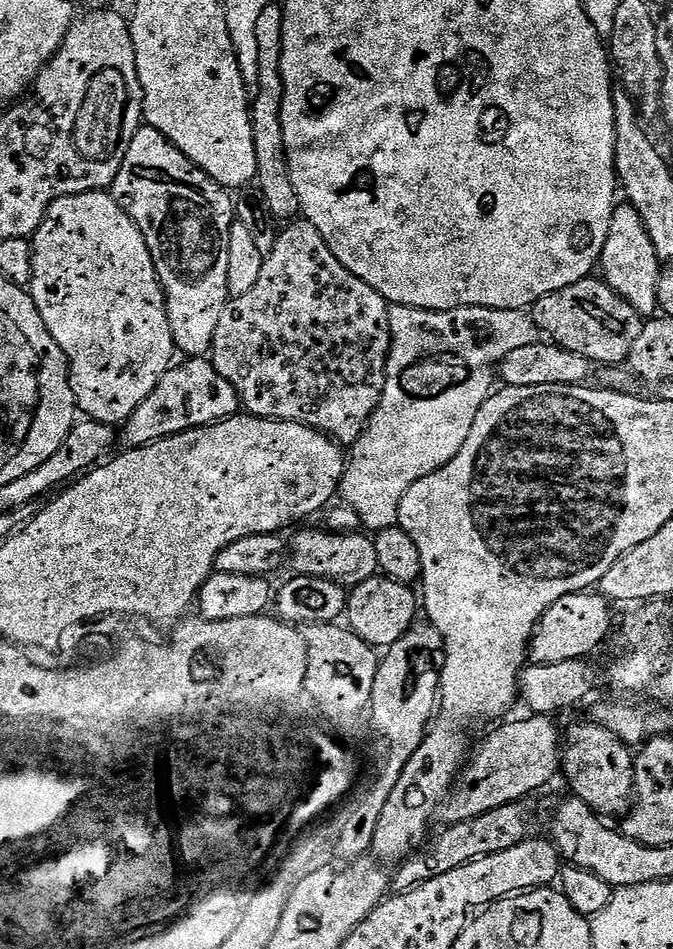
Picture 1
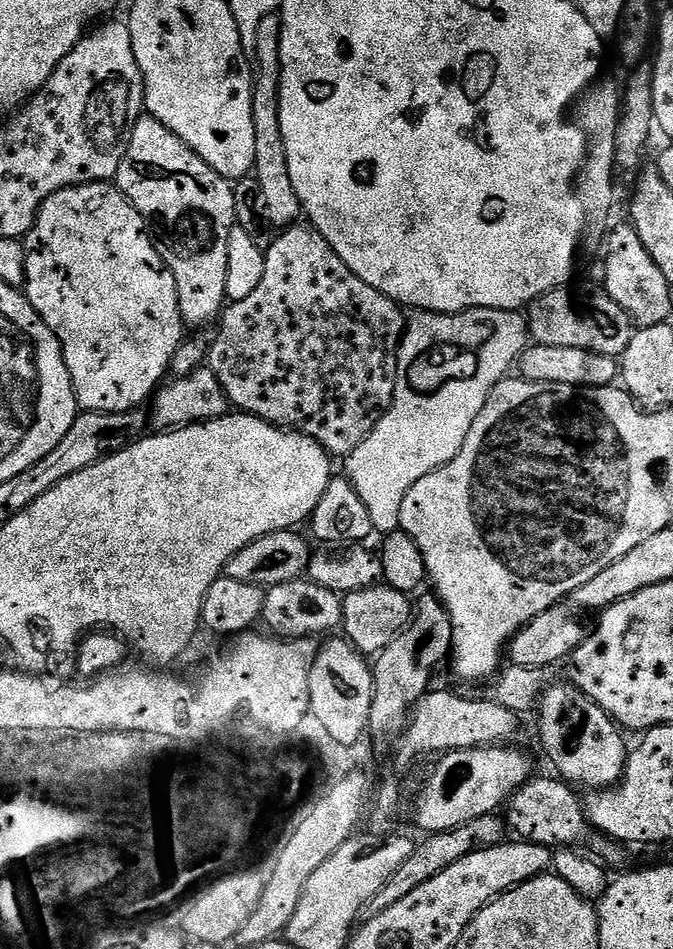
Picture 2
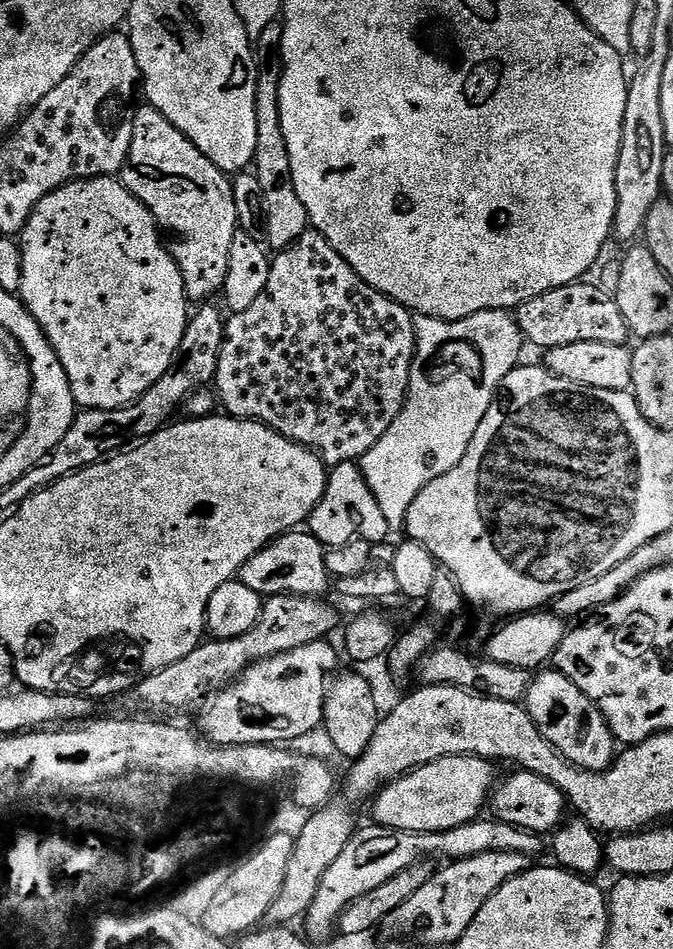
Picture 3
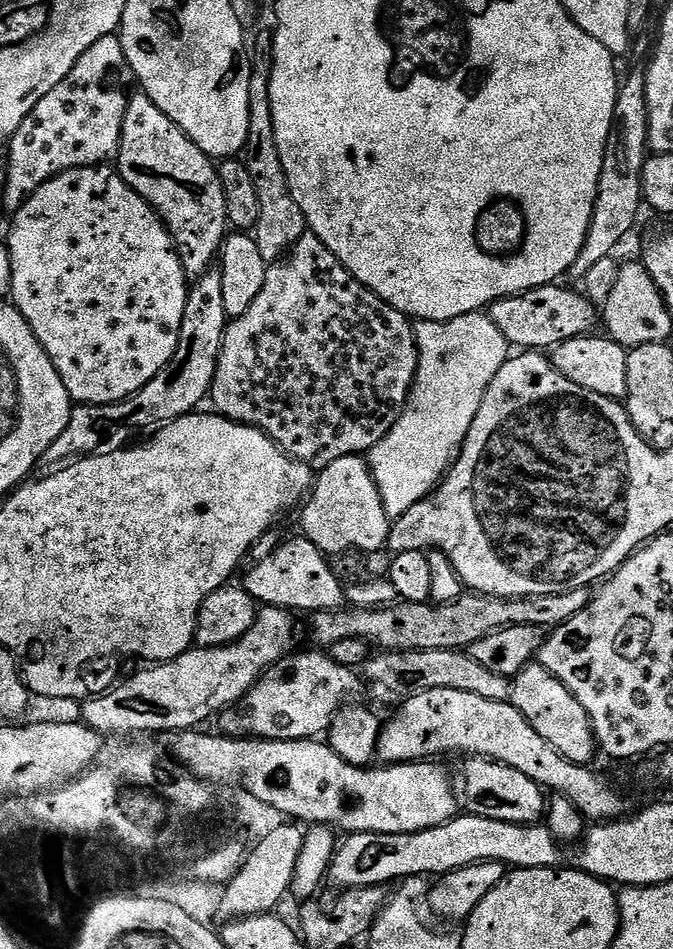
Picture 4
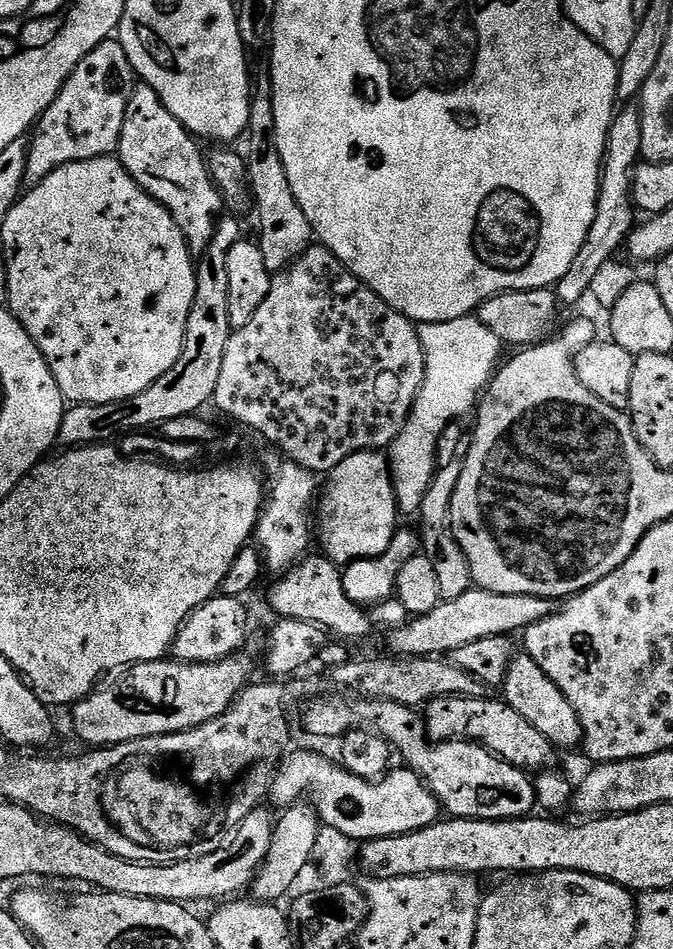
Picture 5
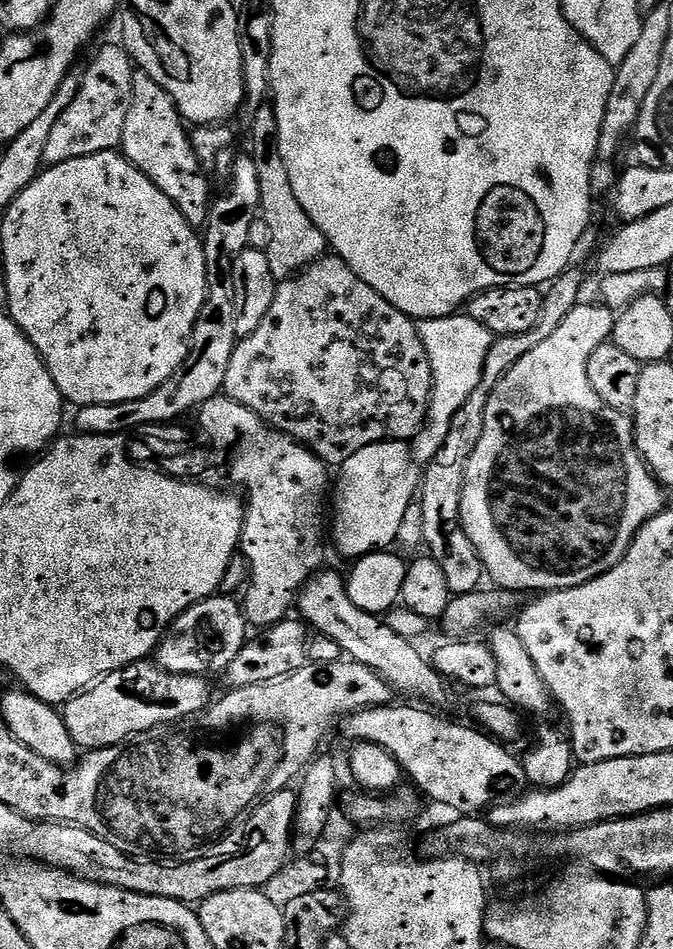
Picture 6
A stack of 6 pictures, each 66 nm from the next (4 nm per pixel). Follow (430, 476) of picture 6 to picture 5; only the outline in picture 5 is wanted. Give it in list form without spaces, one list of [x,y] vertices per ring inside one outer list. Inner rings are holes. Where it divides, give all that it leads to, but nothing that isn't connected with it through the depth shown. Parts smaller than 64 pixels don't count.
[[[634,106],[623,107],[613,117],[611,129],[608,132],[604,161],[601,164],[599,198],[596,203],[594,224],[590,226],[590,232],[577,257],[574,258],[573,265],[566,270],[566,274],[554,288],[557,301],[561,305],[576,304],[591,291],[592,282],[601,270],[601,266],[615,257],[613,255],[616,250],[625,245],[635,227],[634,214],[636,215],[636,212],[632,199],[632,174],[641,159],[641,144],[640,111]],[[461,423],[448,424],[446,430],[439,436],[436,447],[438,469],[432,478],[432,482],[422,498],[418,511],[422,518],[420,527],[421,545],[423,555],[426,555],[434,565],[434,571],[438,575],[438,588],[441,599],[453,600],[473,587],[472,571],[469,568],[469,560],[465,552],[458,546],[452,532],[452,500],[454,490],[457,489],[458,480],[461,477],[463,457],[468,455],[472,448],[473,435],[466,432]]]

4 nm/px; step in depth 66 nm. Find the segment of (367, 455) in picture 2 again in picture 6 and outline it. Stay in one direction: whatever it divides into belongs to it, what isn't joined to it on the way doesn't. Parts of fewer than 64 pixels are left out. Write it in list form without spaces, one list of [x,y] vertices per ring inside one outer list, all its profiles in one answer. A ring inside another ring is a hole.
[[[466,314],[422,320],[418,327],[422,346],[426,346],[426,354],[430,358],[432,398],[428,401],[428,418],[411,441],[410,447],[416,462],[427,464],[436,456],[440,444],[446,438],[451,420],[478,386],[494,337],[490,330],[486,330],[486,326],[474,322],[474,318]]]

